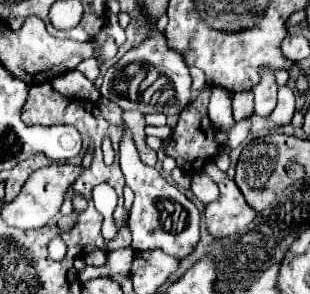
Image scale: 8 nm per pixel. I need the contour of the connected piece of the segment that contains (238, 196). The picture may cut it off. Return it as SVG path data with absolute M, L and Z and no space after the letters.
M207 163L203 169L221 189L219 199L205 205L207 231L213 237L227 237L243 231L249 223L253 223L257 213L247 205L235 181L229 179L223 171L219 171L215 163Z

